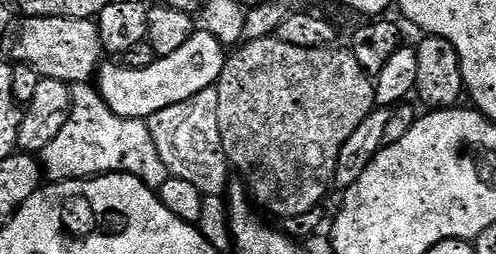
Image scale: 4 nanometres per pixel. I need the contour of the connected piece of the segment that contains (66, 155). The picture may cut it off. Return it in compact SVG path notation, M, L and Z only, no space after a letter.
M83 88L82 94L73 98L60 135L48 143L40 154L40 169L50 176L51 182L89 179L108 173L127 173L147 183L163 180L164 168L158 149L149 137L145 120L117 117L93 88Z

